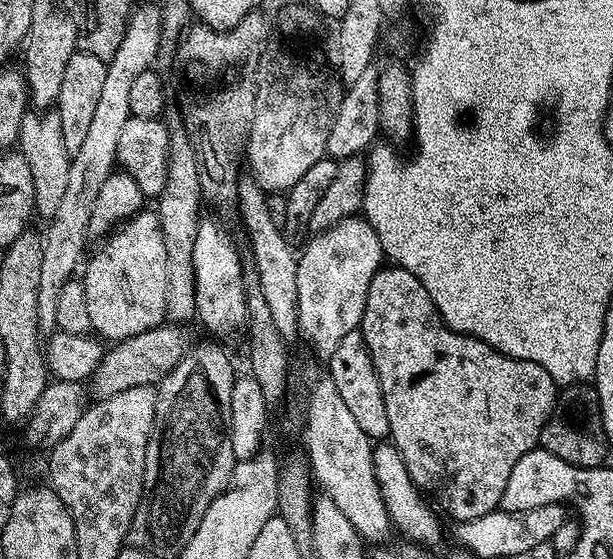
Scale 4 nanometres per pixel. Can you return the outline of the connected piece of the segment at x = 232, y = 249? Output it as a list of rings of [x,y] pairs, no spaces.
[[[209,218],[202,219],[195,234],[195,250],[191,250],[191,262],[195,266],[196,319],[203,327],[219,336],[229,336],[246,327],[247,306],[243,290],[243,274],[246,265],[241,264],[241,252],[233,236],[225,232],[221,224]]]

